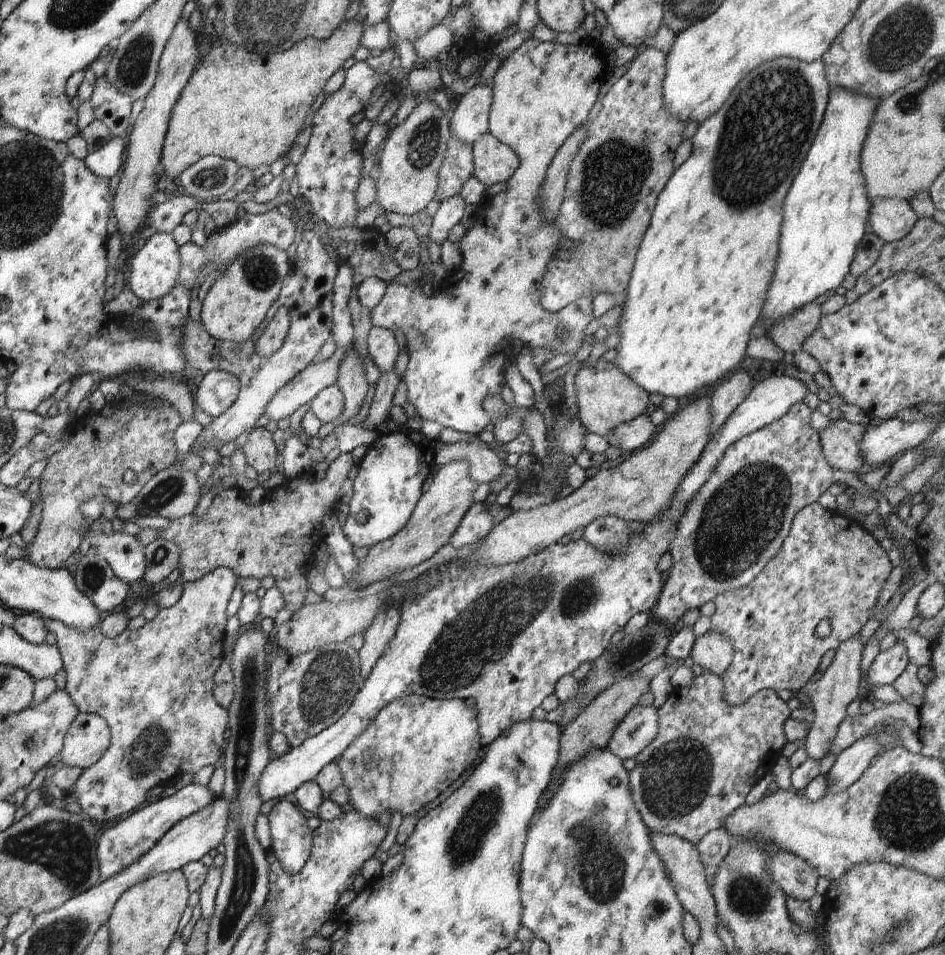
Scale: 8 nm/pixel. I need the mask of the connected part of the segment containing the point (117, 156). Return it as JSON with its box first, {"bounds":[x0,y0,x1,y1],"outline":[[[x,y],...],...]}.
{"bounds":[83,136,126,179],"outline":[[[126,136],[115,137],[97,151],[89,152],[83,158],[88,170],[105,179],[110,179],[117,174],[122,166],[125,139]]]}

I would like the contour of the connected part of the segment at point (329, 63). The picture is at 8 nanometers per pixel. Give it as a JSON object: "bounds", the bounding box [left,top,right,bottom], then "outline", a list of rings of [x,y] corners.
{"bounds":[160,18,365,185],"outline":[[[357,18],[343,20],[326,40],[308,37],[281,53],[253,53],[236,43],[220,41],[200,59],[200,65],[195,68],[172,109],[160,157],[167,179],[176,185],[187,168],[208,155],[232,159],[239,167],[256,169],[288,154],[294,138],[304,126],[312,103],[330,77],[337,70],[342,70],[348,58],[361,55],[360,41],[365,28]]]}

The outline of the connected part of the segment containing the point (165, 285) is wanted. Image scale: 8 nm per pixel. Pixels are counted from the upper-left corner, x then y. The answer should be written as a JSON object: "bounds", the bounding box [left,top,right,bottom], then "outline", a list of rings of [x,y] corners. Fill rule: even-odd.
{"bounds":[125,232,181,301],"outline":[[[158,232],[151,236],[141,248],[126,254],[125,261],[130,266],[130,297],[140,301],[153,301],[166,296],[177,284],[181,269],[179,246],[171,233]]]}

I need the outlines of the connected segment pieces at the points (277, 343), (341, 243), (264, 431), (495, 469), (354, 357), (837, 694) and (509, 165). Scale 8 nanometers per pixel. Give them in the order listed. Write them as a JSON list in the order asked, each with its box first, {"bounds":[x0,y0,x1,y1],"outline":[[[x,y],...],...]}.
[{"bounds":[255,306,290,357],"outline":[[[281,306],[276,314],[271,316],[271,321],[263,333],[257,335],[255,352],[260,356],[269,357],[280,350],[284,344],[290,326],[290,317],[287,307]]]},{"bounds":[325,227,401,286],"outline":[[[346,227],[345,229],[328,228],[329,245],[325,247],[338,264],[346,263],[353,272],[353,283],[358,286],[365,278],[378,277],[388,285],[394,284],[396,276],[400,274],[401,266],[392,258],[395,251],[386,240],[384,234],[374,229],[359,229],[358,227]]]},{"bounds":[242,427,278,474],"outline":[[[257,427],[242,439],[242,449],[247,466],[252,466],[258,474],[276,467],[278,450],[272,441],[272,427]]]},{"bounds":[433,440,506,484],"outline":[[[480,440],[476,443],[443,444],[441,449],[434,451],[434,454],[433,464],[437,468],[450,461],[467,460],[470,465],[470,476],[478,484],[500,480],[506,466],[506,462],[501,461],[497,452],[488,448]]]},{"bounds":[322,346,369,435],"outline":[[[353,346],[339,366],[337,385],[344,395],[344,406],[338,418],[324,425],[322,435],[330,434],[337,426],[354,418],[362,410],[364,398],[368,394],[369,384],[363,369],[363,362]]]},{"bounds":[804,633,864,761],"outline":[[[860,633],[847,638],[835,650],[835,656],[830,666],[823,672],[824,676],[818,681],[804,685],[804,692],[810,697],[815,719],[807,732],[806,752],[810,759],[820,761],[829,752],[830,745],[836,736],[839,724],[844,720],[846,706],[858,696],[858,690],[863,685],[864,673],[860,670],[860,660],[864,645],[860,641]]]},{"bounds":[473,131,518,187],"outline":[[[486,131],[473,142],[473,176],[486,187],[506,182],[518,168],[518,155]]]}]

